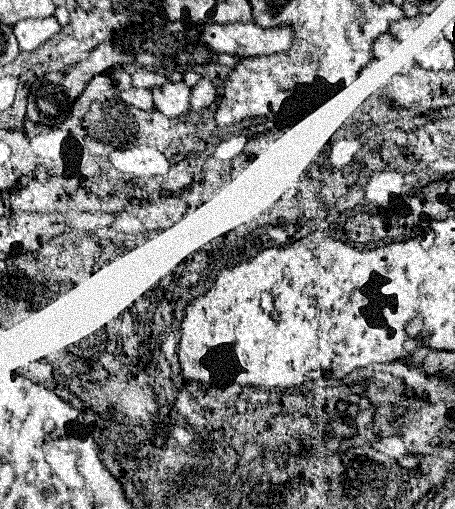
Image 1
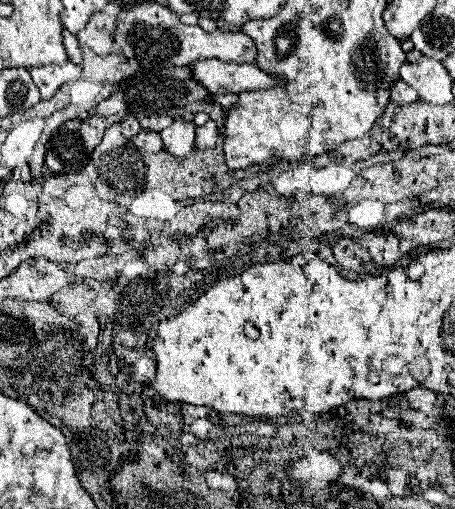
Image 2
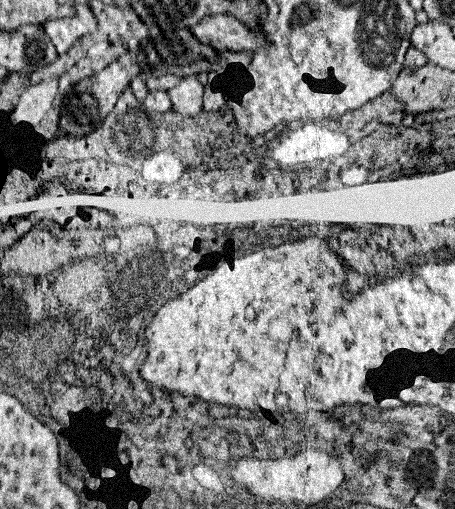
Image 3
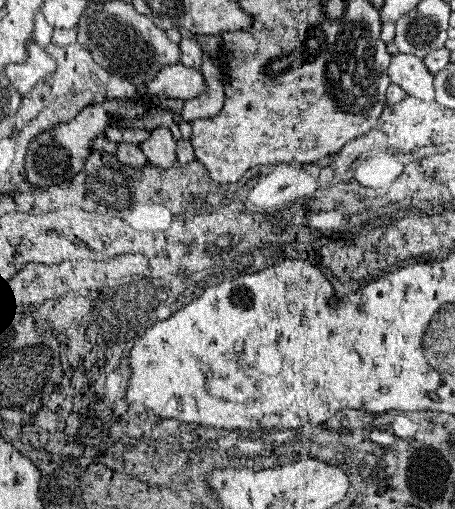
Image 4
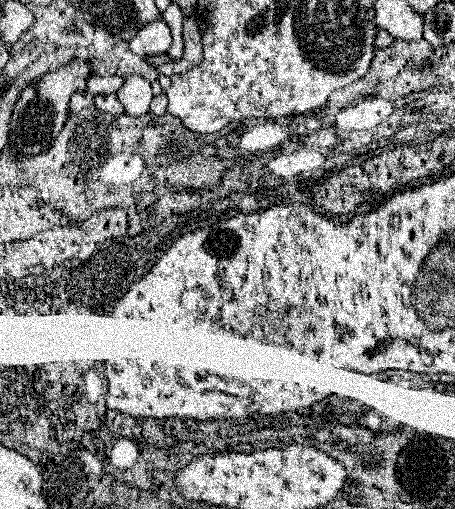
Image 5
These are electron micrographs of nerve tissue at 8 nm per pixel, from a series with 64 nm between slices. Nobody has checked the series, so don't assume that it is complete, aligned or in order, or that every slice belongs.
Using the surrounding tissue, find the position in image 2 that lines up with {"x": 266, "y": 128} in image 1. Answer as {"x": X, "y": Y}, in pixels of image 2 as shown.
{"x": 278, "y": 178}

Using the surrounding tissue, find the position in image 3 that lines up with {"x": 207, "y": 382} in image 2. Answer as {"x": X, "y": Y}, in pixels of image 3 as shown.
{"x": 207, "y": 369}

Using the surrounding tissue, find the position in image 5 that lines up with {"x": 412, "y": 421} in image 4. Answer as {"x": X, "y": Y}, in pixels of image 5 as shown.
{"x": 409, "y": 380}

